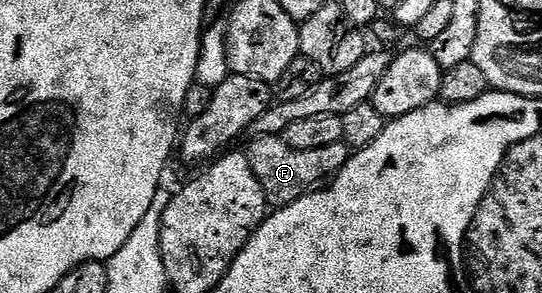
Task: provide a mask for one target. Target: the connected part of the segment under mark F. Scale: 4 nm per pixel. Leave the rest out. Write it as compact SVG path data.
M261 135L250 141L252 143L245 147L247 160L265 193L268 204L275 209L287 207L316 185L322 184L328 177L334 176L347 164L349 158L349 148L344 142L325 145L321 149L302 151L293 149L278 135Z

